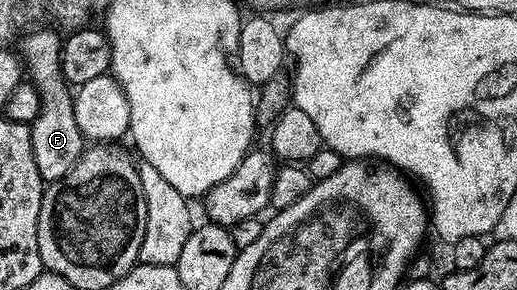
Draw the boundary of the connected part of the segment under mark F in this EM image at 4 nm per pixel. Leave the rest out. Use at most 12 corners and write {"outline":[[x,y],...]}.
{"outline":[[63,36],[20,39],[40,93],[29,124],[39,180],[60,181],[84,150],[74,95],[60,69]]}

